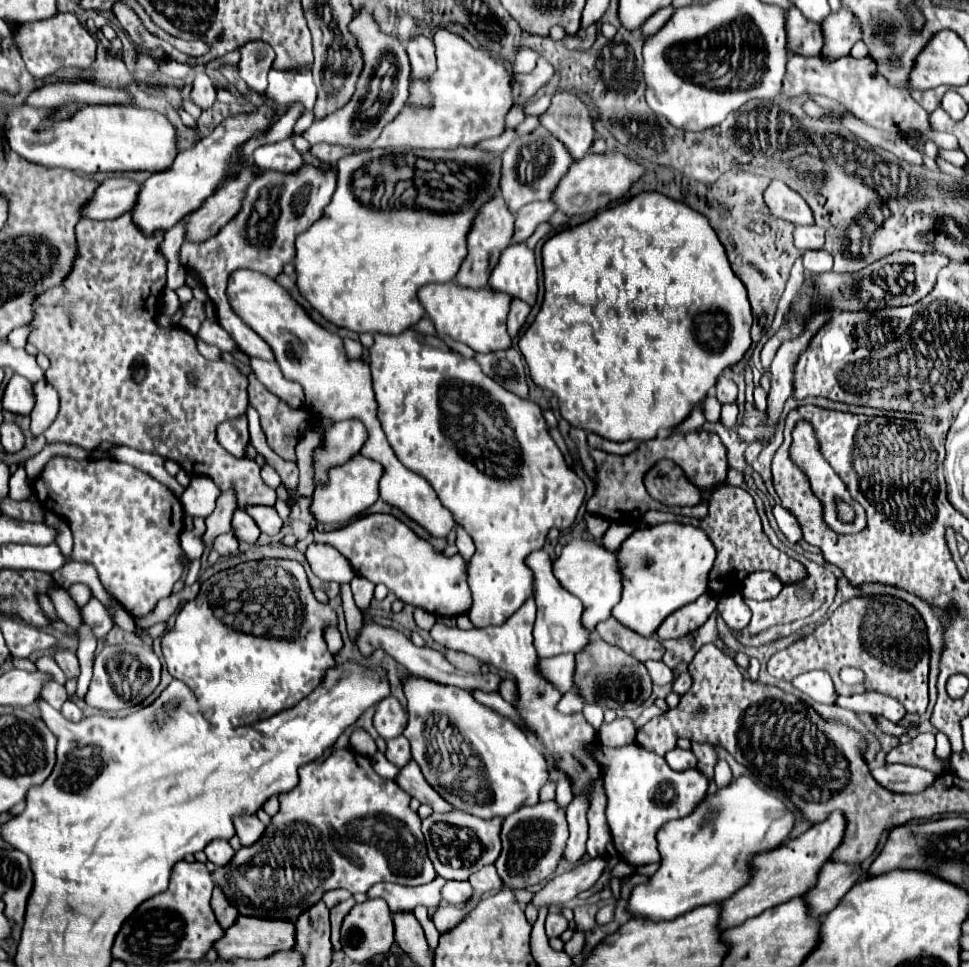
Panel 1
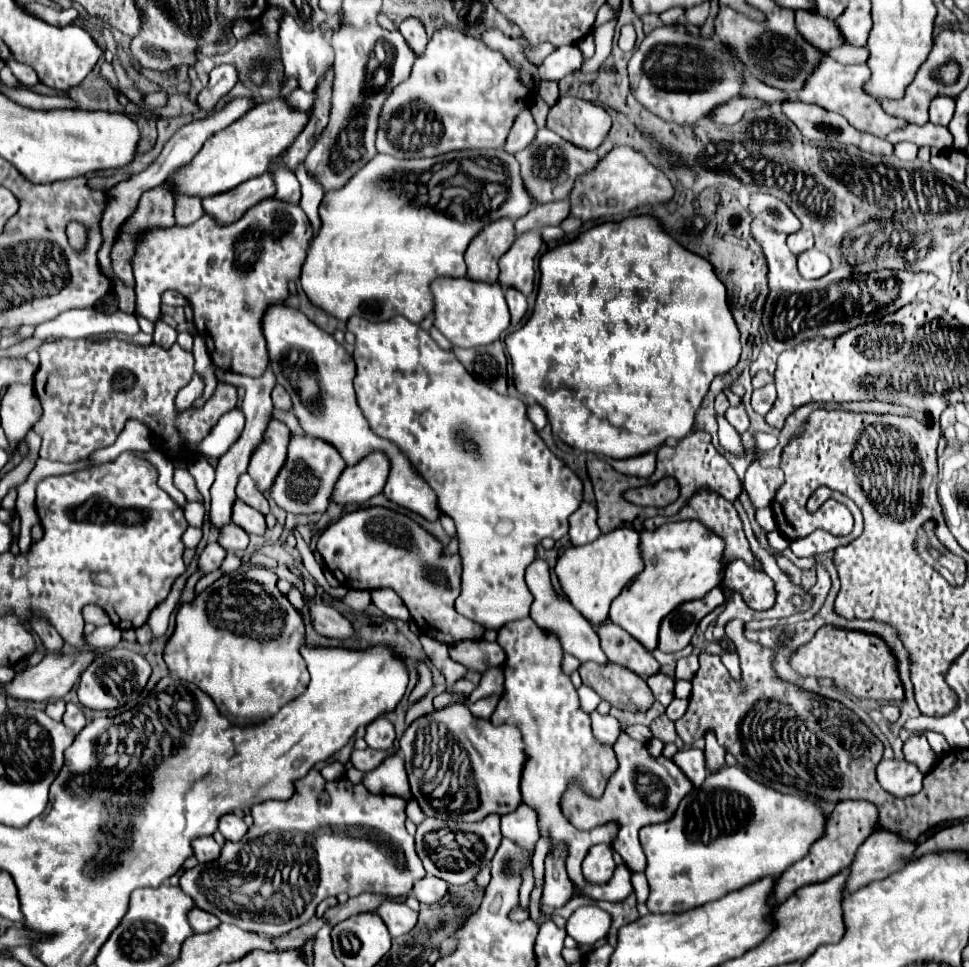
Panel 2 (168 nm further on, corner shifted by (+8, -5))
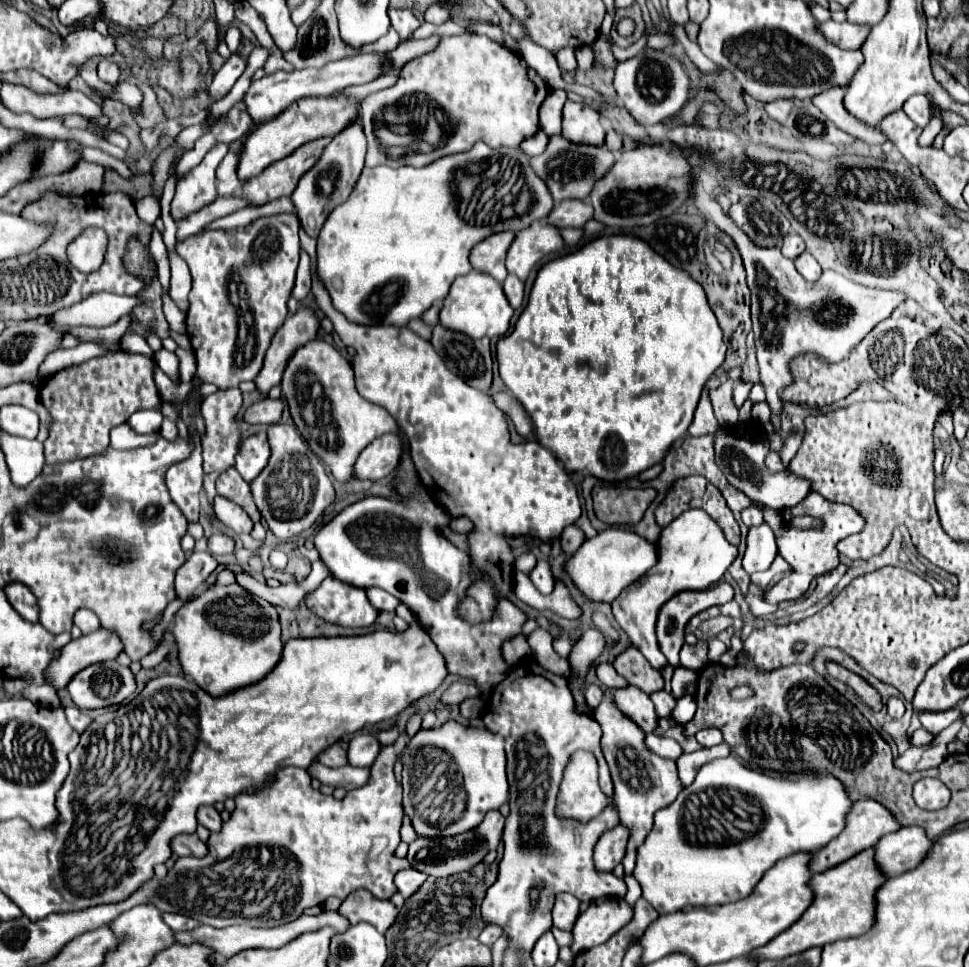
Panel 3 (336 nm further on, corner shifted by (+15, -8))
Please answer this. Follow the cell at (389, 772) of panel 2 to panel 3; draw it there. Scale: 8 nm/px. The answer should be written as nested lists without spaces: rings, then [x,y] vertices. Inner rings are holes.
[[[310,763],[310,767],[306,767],[306,771],[310,773],[312,779],[318,779],[322,785],[330,785],[330,787],[342,787],[346,791],[352,791],[356,787],[362,787],[368,777],[370,777],[370,769],[360,769],[360,767],[324,767],[320,763]]]

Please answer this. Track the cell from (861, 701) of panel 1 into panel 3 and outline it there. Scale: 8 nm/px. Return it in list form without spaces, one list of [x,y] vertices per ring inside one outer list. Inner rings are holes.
[[[890,697],[890,701],[887,702],[886,706],[890,717],[900,719],[900,717],[904,715],[904,703],[902,703],[898,697]]]

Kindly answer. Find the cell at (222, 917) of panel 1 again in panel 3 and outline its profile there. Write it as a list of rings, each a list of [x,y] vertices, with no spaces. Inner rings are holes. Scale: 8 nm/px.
[[[164,913],[164,923],[172,929],[172,931],[192,931],[198,923],[190,917],[178,915],[178,913]]]

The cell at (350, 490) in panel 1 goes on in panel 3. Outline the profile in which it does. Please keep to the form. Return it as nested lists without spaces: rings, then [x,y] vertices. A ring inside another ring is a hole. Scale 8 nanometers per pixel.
[[[396,433],[382,435],[374,439],[358,457],[354,465],[354,473],[362,481],[378,481],[390,475],[400,463],[402,441]]]

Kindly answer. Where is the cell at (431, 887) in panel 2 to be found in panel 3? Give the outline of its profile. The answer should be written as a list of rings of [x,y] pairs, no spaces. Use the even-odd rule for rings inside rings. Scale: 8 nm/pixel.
[[[404,869],[404,871],[398,871],[396,875],[394,875],[394,883],[396,883],[396,889],[402,893],[402,897],[410,897],[422,883],[424,883],[424,879],[426,879],[426,875],[424,873],[420,873],[420,871],[416,871],[416,869]]]

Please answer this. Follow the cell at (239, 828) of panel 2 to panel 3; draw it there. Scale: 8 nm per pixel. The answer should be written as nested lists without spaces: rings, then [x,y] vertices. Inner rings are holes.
[[[208,805],[208,807],[200,807],[200,811],[196,813],[196,819],[198,819],[200,825],[204,825],[204,827],[210,829],[210,831],[220,831],[220,827],[222,827],[220,813],[218,813],[212,805]]]

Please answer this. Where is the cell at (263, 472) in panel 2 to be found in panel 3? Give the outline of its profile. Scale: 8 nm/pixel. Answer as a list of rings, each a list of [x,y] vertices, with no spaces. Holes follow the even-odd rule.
[[[266,433],[250,435],[242,441],[240,453],[236,457],[236,469],[242,475],[242,479],[250,483],[266,467],[268,457],[270,457],[270,447],[268,447]]]

